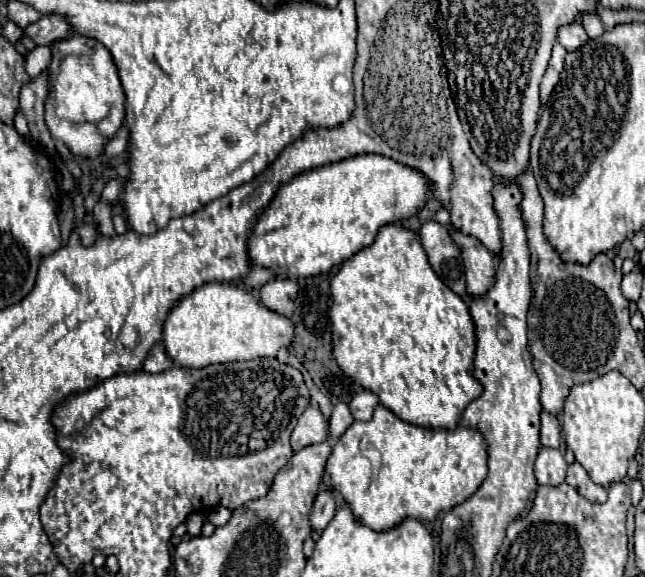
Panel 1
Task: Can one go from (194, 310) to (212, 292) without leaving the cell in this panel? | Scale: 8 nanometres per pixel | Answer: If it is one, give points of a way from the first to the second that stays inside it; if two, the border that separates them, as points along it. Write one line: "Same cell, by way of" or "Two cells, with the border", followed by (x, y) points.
Same cell, by way of (202, 309), (207, 297)

